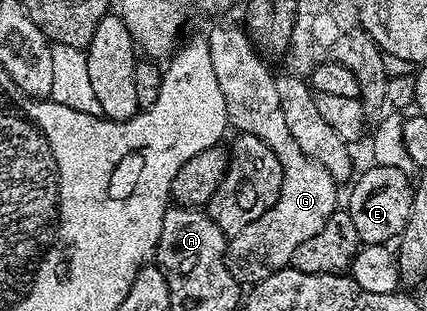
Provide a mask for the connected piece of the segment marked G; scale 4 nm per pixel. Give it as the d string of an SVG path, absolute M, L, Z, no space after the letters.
M221 23L207 32L211 65L215 68L219 89L223 89L223 101L227 101L229 127L238 127L236 130L240 134L259 137L259 141L279 157L279 165L283 165L283 189L279 201L275 201L263 217L232 235L225 248L225 263L234 279L242 285L252 285L271 277L273 271L290 266L295 249L327 225L339 207L339 183L316 159L307 157L307 153L299 149L299 141L291 137L291 129L287 129L287 121L283 118L283 105L279 105L279 93L275 90L274 72L269 72L264 63L266 60L253 46L252 39L238 27Z

